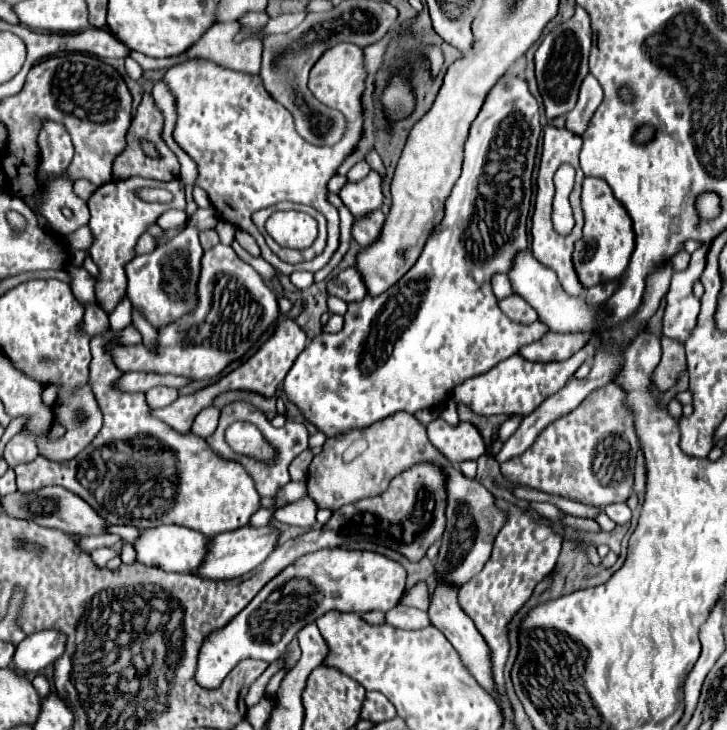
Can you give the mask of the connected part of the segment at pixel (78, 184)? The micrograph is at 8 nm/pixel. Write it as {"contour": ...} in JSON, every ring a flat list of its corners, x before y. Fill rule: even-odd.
{"contour":[[75,180,75,194,77,194,79,198,89,200,95,190,97,190,97,186,91,184,91,182,87,182,87,180]]}

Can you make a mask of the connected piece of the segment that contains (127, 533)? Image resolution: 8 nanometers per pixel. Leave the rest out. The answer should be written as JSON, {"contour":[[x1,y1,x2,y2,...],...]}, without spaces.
{"contour":[[107,526,107,534,113,532,113,534,119,534,123,540,131,542,135,540,135,536,139,536,139,530,137,528,131,528,131,526]]}

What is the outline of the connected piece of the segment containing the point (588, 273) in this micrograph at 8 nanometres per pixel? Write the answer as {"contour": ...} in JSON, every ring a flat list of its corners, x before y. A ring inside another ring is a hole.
{"contour":[[603,178,583,180,581,208,585,214,583,240,575,244,573,260,579,272,579,280,583,282,585,288,591,288,599,282,615,280,627,270,633,248,635,248,635,232,633,232,633,222,627,210,623,208,623,204,619,204,619,200,615,200,609,184]]}

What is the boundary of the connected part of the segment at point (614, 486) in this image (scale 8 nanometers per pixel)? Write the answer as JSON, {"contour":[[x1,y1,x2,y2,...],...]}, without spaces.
{"contour":[[607,384,595,390,575,412,549,424,527,452,503,462,503,476,511,482,583,504,589,504,589,500,611,500,611,504,627,502,633,494,639,440,635,432,635,416,627,408,625,396,627,392,617,384]]}

